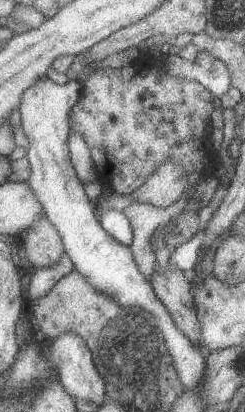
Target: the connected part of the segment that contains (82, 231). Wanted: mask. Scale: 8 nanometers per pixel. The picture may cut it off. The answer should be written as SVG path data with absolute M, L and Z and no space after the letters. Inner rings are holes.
M42 77L36 85L24 91L20 101L22 129L29 140L27 157L31 164L30 187L44 205L46 215L58 228L65 243L65 249L74 261L75 269L78 269L86 281L100 293L112 297L124 307L142 307L148 313L152 313L158 321L158 327L164 333L168 349L174 359L174 365L178 369L184 390L200 391L204 377L206 377L207 353L200 351L184 333L161 298L156 295L153 283L140 271L136 263L132 247L122 245L116 241L107 229L104 229L101 221L96 217L96 205L86 195L84 183L76 171L71 156L69 139L71 136L70 115L72 108L79 103L83 96L83 84L78 80L66 80L65 83Z

